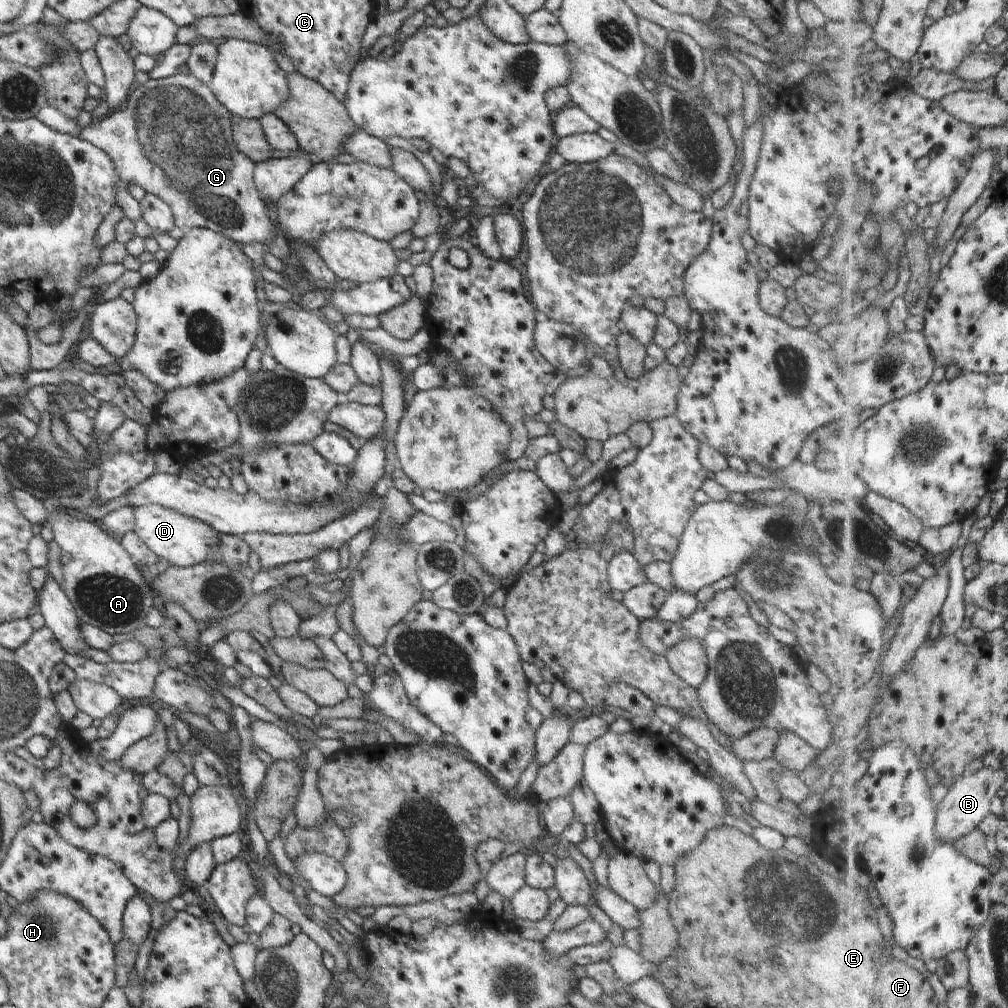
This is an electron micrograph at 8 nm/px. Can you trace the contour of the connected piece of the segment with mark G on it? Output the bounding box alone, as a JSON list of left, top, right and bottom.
[80,72,275,248]

